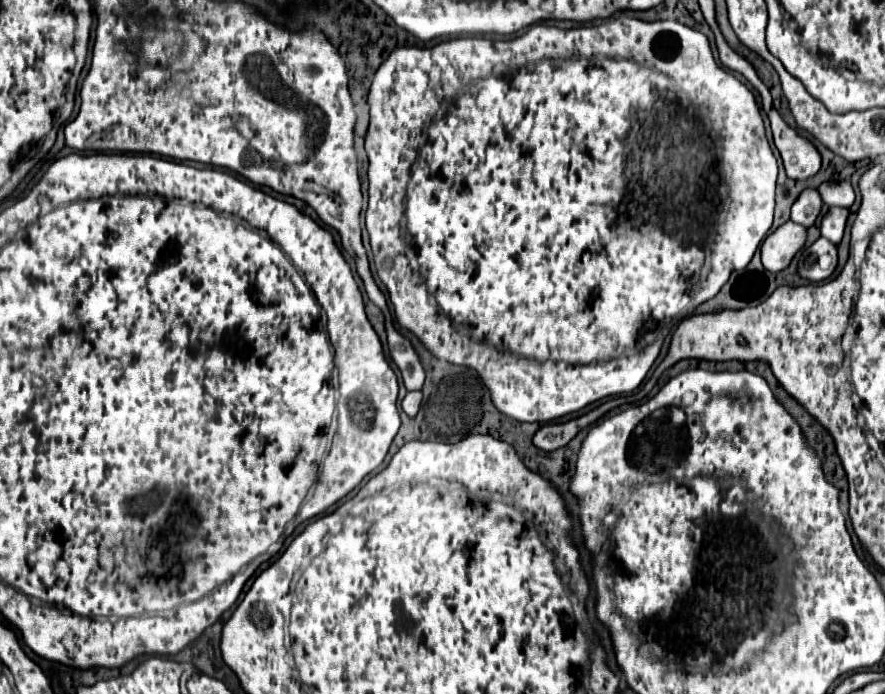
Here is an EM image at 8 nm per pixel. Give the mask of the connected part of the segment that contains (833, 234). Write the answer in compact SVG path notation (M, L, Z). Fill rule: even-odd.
M830 208L826 212L826 216L822 218L822 236L828 238L834 244L840 244L844 228L846 228L846 220L848 220L850 210L848 208Z

